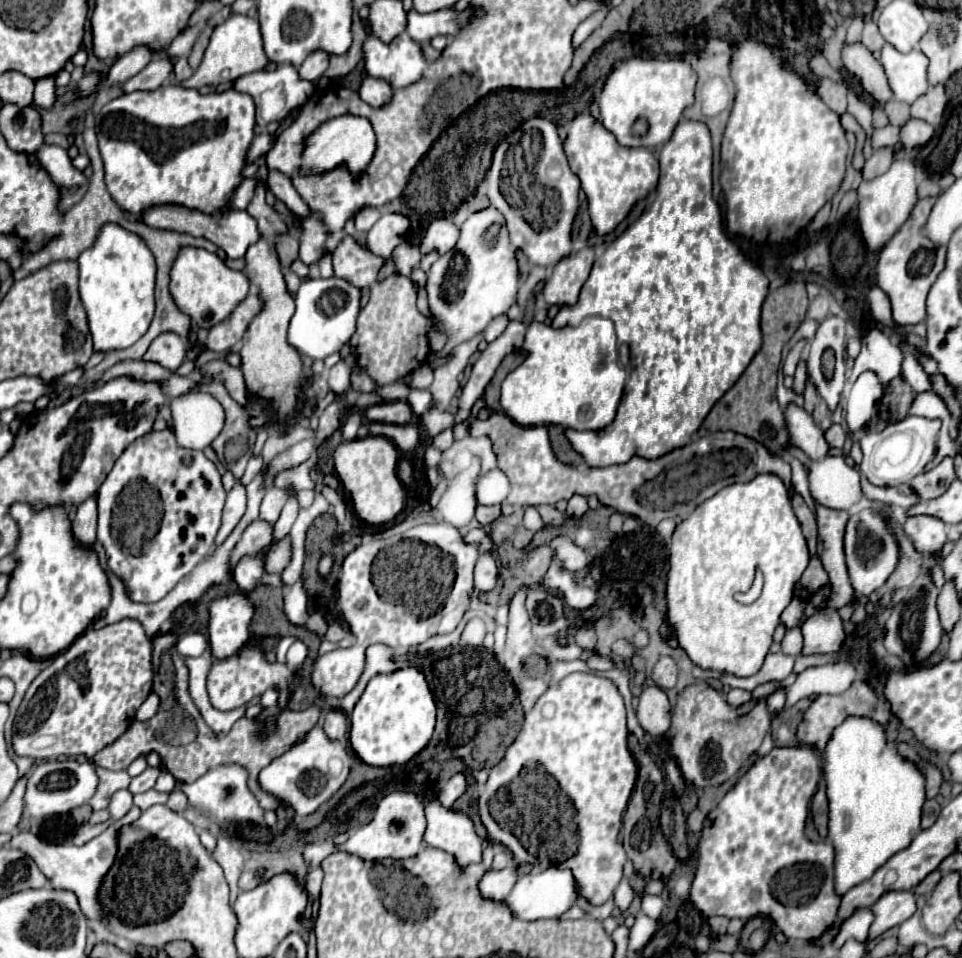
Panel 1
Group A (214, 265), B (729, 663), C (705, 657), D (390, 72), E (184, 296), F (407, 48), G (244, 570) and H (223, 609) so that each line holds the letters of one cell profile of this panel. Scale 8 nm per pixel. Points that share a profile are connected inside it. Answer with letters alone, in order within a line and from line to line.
A E
B C
D F
G
H

